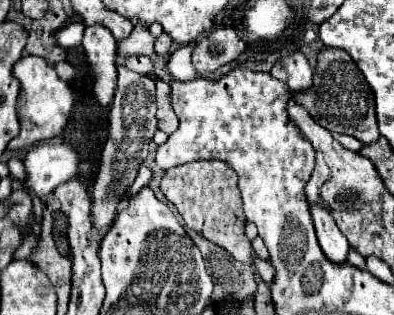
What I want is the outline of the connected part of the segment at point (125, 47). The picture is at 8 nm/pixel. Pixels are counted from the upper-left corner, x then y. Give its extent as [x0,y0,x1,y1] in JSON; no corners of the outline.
[118,24,154,56]

